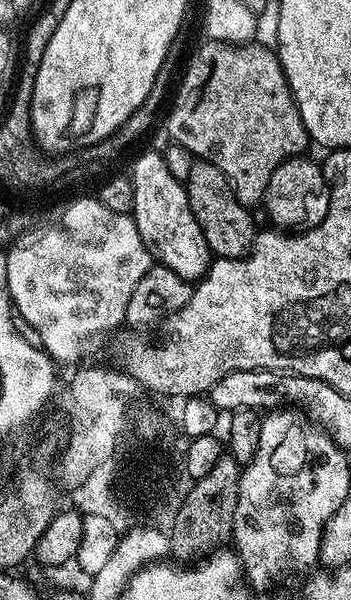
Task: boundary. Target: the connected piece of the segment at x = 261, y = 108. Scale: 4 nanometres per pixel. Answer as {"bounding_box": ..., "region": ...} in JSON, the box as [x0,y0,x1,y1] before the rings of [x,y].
{"bounding_box":[166,40,311,207],"region":[[[207,40],[205,44],[191,55],[186,74],[182,77],[182,86],[175,97],[173,94],[169,106],[170,118],[166,121],[169,140],[184,147],[194,158],[211,161],[220,167],[239,203],[254,207],[257,201],[259,204],[265,198],[272,171],[276,171],[284,159],[305,154],[306,145],[311,144],[311,139],[300,119],[300,111],[294,102],[286,73],[282,70],[282,62],[273,48],[265,49],[257,43],[237,47],[214,40]]]}

